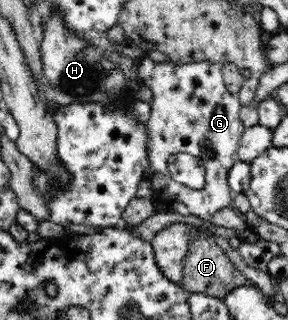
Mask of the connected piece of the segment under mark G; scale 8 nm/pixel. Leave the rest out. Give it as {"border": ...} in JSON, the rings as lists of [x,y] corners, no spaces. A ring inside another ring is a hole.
{"border":[[[148,53],[137,59],[138,79],[140,84],[150,87],[153,99],[150,119],[146,123],[150,132],[148,150],[150,150],[150,168],[146,179],[151,184],[154,201],[162,201],[168,205],[168,209],[177,211],[182,215],[196,215],[200,219],[211,221],[212,216],[220,209],[233,205],[234,193],[227,181],[230,169],[238,162],[238,151],[242,136],[245,132],[244,124],[240,119],[240,99],[237,95],[228,92],[223,80],[222,64],[210,61],[198,61],[198,63],[186,65],[174,65],[169,60],[163,63],[154,63]],[[175,153],[188,153],[198,160],[205,168],[205,183],[200,189],[192,189],[172,180],[168,169],[168,157]]]}

